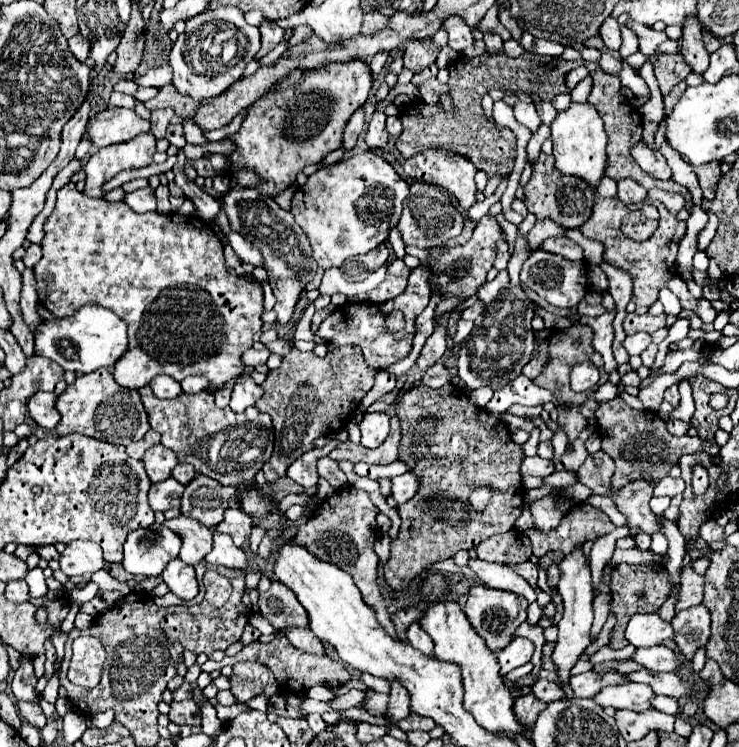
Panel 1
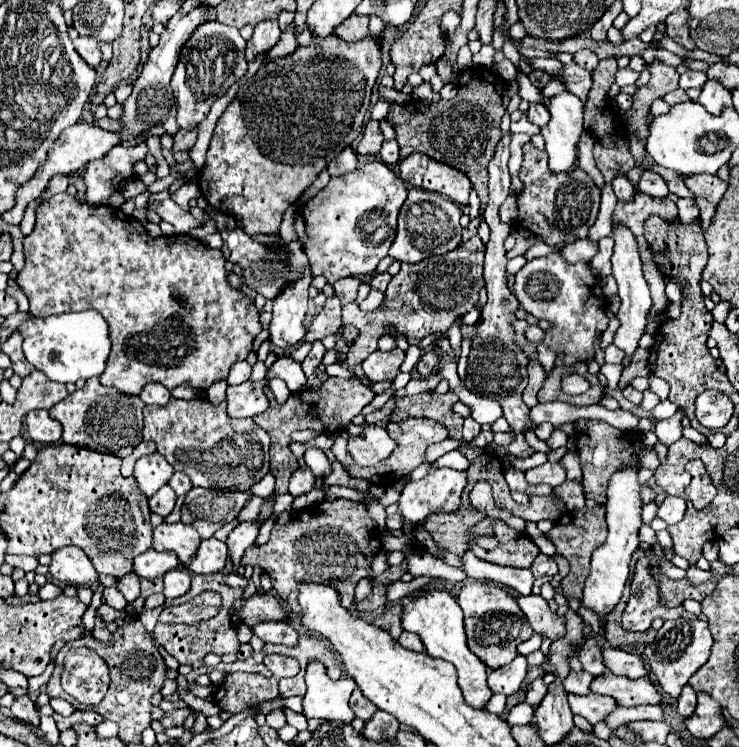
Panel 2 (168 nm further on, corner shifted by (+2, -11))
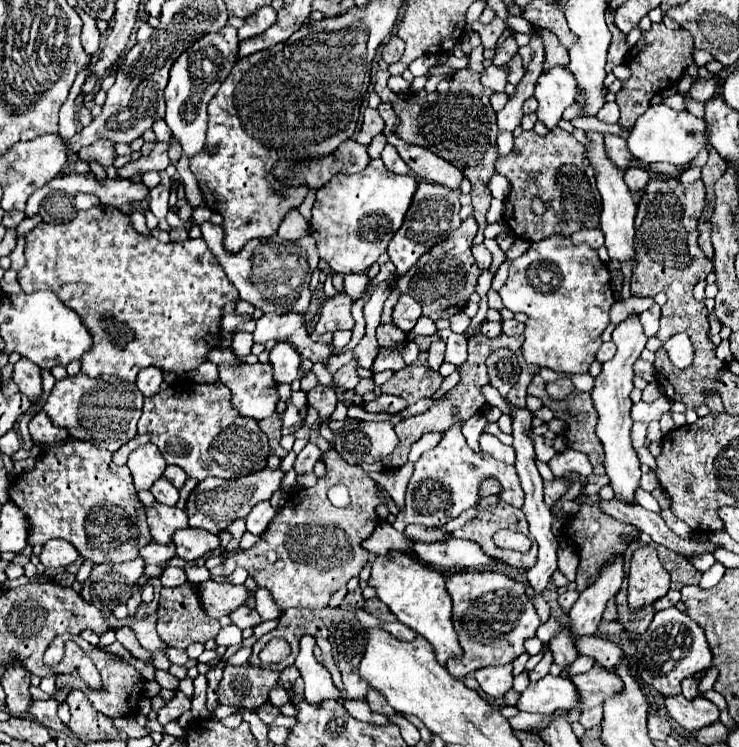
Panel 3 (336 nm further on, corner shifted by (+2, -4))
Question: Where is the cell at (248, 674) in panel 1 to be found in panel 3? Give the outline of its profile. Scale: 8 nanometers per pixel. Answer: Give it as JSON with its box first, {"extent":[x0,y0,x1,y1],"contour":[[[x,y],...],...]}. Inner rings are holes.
{"extent":[218,663,280,709],"contour":[[[250,663],[238,667],[228,665],[218,685],[218,701],[238,709],[258,709],[268,701],[268,691],[278,683],[278,679],[280,671],[268,671]]]}

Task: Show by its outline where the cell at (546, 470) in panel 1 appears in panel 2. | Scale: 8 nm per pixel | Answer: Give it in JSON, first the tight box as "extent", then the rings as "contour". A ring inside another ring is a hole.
{"extent":[526,462,566,488],"contour":[[[546,462],[542,466],[530,468],[526,472],[526,482],[528,484],[548,484],[550,488],[556,488],[562,482],[566,482],[566,470],[558,462]]]}

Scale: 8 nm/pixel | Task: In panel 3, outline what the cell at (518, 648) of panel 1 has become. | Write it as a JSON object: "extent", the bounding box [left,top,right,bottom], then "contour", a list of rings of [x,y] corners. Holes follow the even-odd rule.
{"extent":[474,665,512,697],"contour":[[[498,665],[480,669],[474,673],[480,689],[488,697],[504,697],[504,693],[512,687],[512,665]]]}

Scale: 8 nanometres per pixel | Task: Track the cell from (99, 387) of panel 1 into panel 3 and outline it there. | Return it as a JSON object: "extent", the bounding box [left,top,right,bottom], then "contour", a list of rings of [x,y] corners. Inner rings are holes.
{"extent":[44,373,144,453],"contour":[[[78,373],[74,377],[64,377],[54,383],[46,399],[44,411],[50,417],[52,425],[68,429],[72,439],[88,441],[96,447],[114,453],[136,435],[136,423],[142,413],[142,401],[144,395],[130,381],[122,381],[116,377],[90,379],[88,375]]]}

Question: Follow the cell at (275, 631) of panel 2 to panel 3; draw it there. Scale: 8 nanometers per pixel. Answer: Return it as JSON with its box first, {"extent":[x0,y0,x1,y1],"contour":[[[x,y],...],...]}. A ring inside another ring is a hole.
{"extent":[228,607,262,629],"contour":[[[236,607],[234,611],[228,613],[228,617],[230,617],[230,621],[232,621],[234,625],[238,625],[240,629],[256,627],[256,625],[262,623],[262,621],[260,621],[260,615],[258,615],[256,611],[250,611],[248,607]]]}

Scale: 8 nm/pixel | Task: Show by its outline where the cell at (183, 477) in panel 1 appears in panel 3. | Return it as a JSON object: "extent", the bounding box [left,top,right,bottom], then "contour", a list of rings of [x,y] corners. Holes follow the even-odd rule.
{"extent":[164,465,186,489],"contour":[[[168,465],[166,471],[164,471],[164,477],[166,477],[176,489],[180,489],[180,487],[184,485],[184,481],[186,481],[184,469],[180,469],[180,467],[176,467],[176,465]]]}

